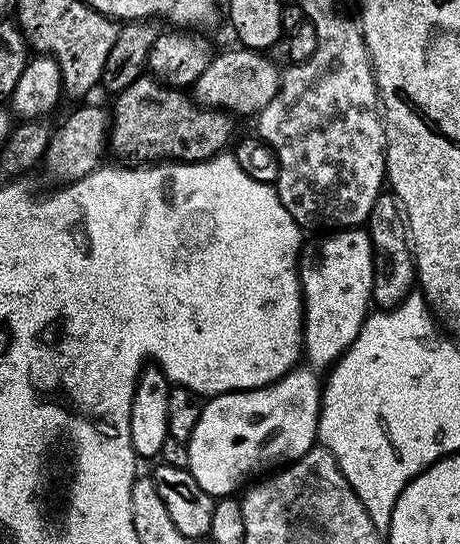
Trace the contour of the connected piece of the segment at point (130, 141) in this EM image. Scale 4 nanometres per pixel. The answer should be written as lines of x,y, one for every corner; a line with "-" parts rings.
149,74
136,78
132,86
117,93
113,100
108,148
122,159
119,161
130,166
145,166
151,162
199,164
201,160
211,160
225,153
235,139
235,121
227,113
204,108
193,95
180,88
171,88

